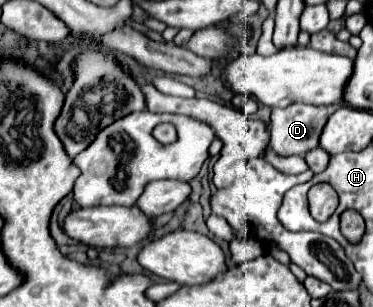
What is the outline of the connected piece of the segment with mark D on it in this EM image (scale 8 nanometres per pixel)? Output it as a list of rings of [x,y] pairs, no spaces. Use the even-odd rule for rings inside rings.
[[[291,104],[287,108],[273,108],[271,150],[279,156],[305,156],[319,146],[319,136],[327,118],[339,108],[341,104]]]

